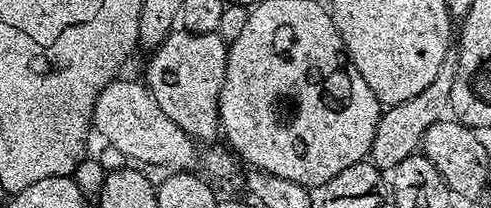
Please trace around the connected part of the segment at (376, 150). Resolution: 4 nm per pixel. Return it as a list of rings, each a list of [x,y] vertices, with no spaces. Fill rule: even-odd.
[[[449,56],[442,60],[442,68],[438,68],[438,76],[418,96],[410,96],[410,100],[402,100],[402,104],[394,104],[387,107],[381,113],[378,120],[378,128],[374,132],[374,144],[370,161],[382,172],[391,172],[395,166],[402,164],[406,156],[417,153],[424,141],[426,128],[430,124],[440,121],[449,113],[452,104],[452,89],[454,88],[454,76],[458,72],[458,64],[455,57]]]

